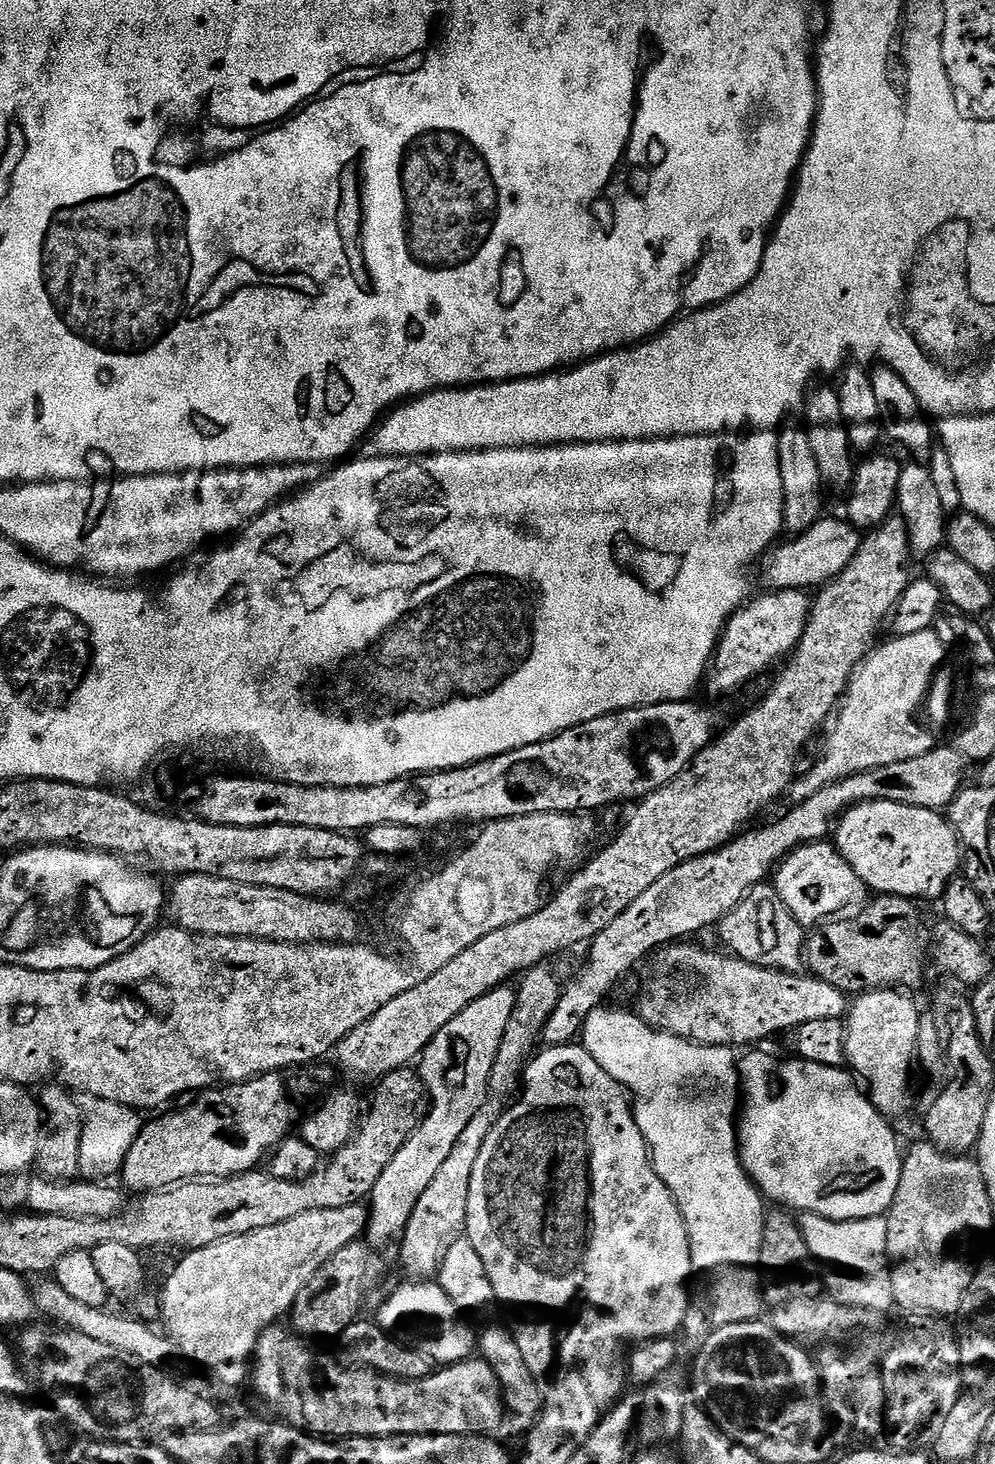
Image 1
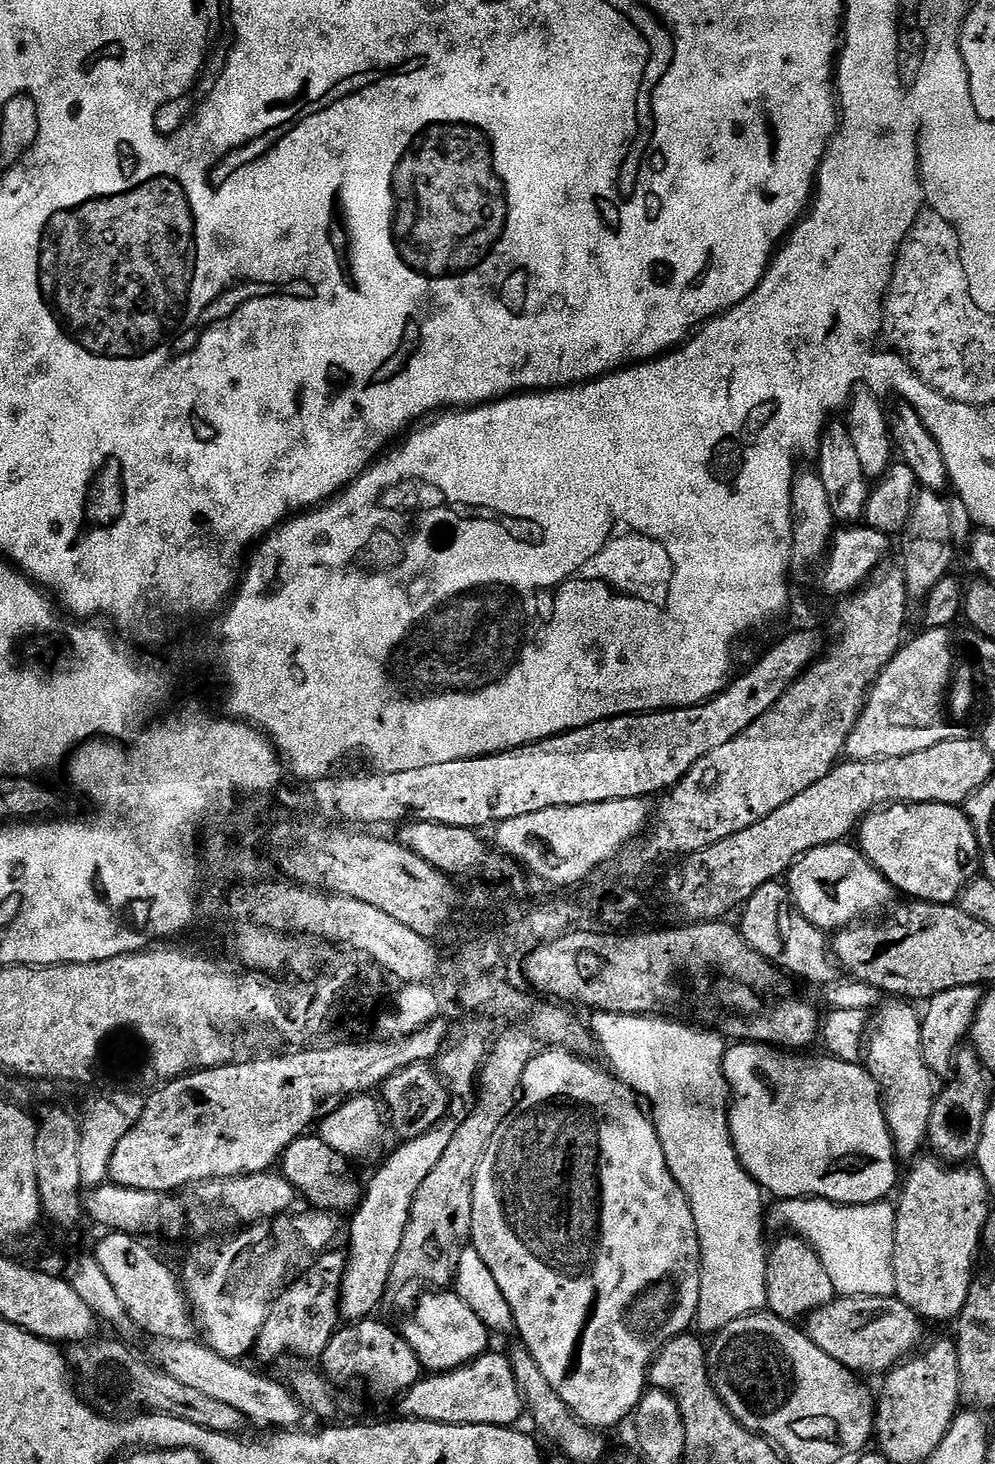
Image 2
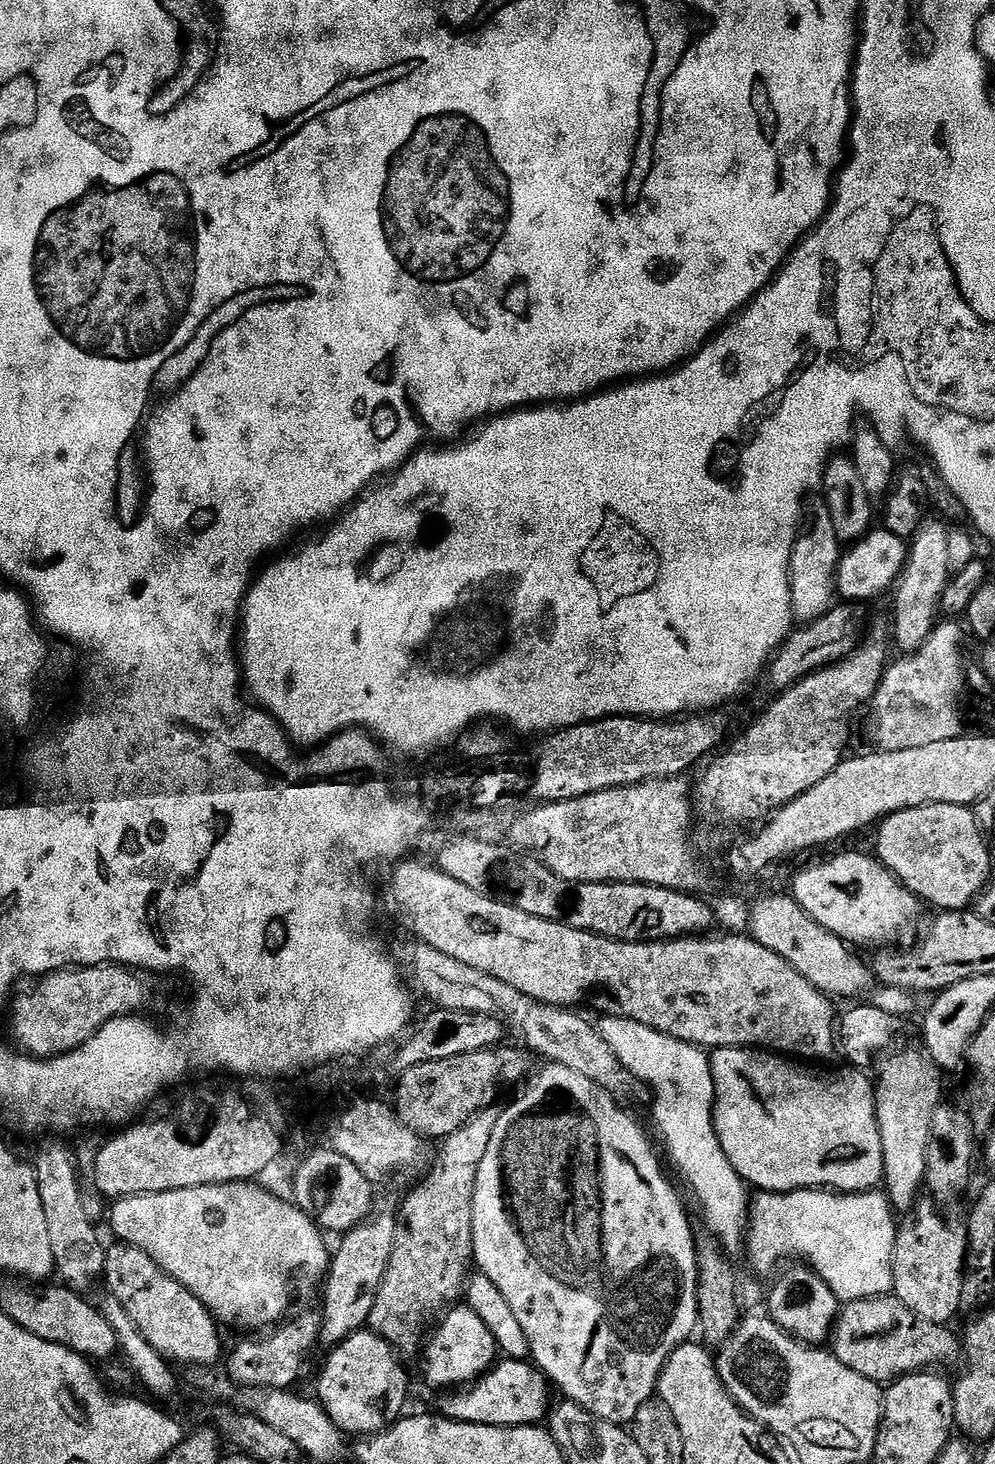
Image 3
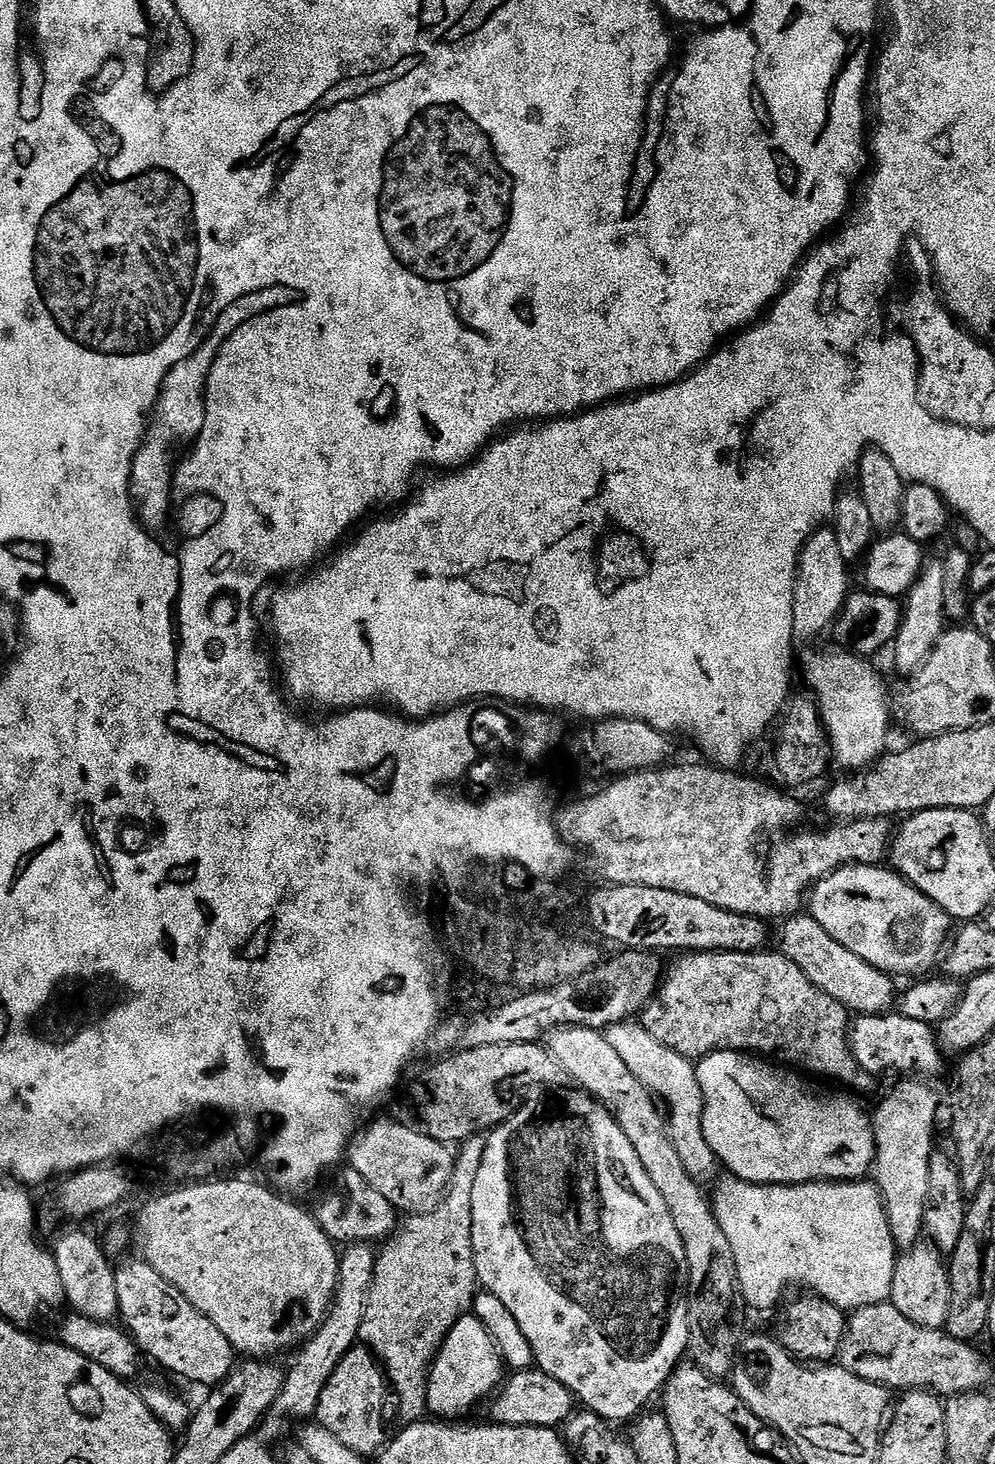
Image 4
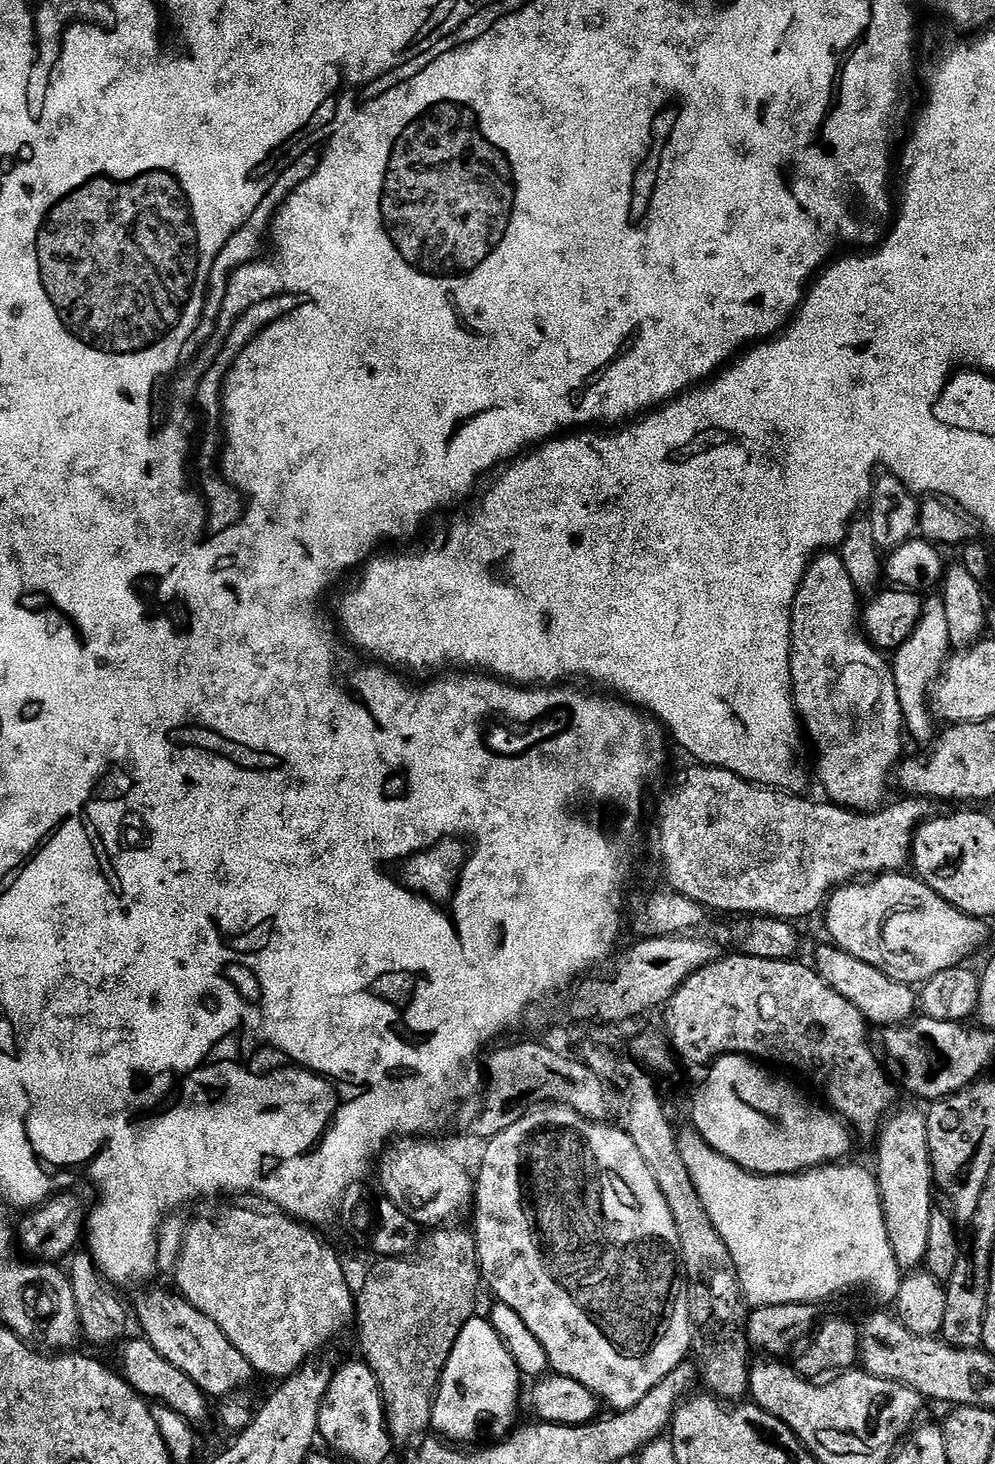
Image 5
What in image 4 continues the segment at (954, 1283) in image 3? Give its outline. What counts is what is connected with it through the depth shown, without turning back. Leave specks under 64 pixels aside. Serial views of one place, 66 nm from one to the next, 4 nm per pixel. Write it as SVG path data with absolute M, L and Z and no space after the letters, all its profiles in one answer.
M918 1244L897 1259L890 1302L916 1325L926 1326L928 1329L943 1329L951 1298L949 1267L937 1248L930 1244L925 1245Z

